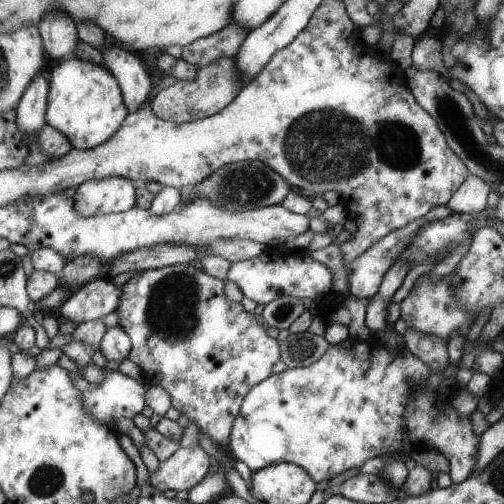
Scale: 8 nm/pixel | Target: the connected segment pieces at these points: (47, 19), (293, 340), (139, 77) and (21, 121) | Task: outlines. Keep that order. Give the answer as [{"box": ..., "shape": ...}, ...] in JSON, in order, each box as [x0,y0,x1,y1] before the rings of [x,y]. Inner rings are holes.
[{"box":[37,9,79,62],"shape":[[[51,9],[37,24],[43,44],[49,56],[57,62],[76,57],[79,46],[79,30],[74,20],[59,9]]]},{"box":[280,331,329,369],"shape":[[[309,331],[290,333],[286,340],[280,341],[280,352],[282,352],[280,358],[288,369],[307,367],[320,360],[329,346],[329,342],[323,336]]]},{"box":[98,46,152,114],"shape":[[[118,46],[98,49],[103,52],[105,66],[115,75],[122,86],[123,99],[130,114],[136,112],[152,94],[151,80],[144,70],[141,60],[129,51],[120,50]]]},{"box":[15,73,49,134],"shape":[[[39,73],[28,86],[22,99],[15,108],[17,112],[17,125],[26,134],[40,133],[47,124],[45,114],[47,111],[47,96],[49,83],[44,78],[45,74]]]}]

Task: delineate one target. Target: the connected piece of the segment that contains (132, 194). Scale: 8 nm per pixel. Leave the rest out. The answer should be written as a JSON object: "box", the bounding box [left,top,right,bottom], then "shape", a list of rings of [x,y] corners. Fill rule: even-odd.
{"box":[75,176,137,216],"shape":[[[120,176],[86,180],[76,187],[75,208],[80,216],[120,213],[136,205],[137,183]]]}

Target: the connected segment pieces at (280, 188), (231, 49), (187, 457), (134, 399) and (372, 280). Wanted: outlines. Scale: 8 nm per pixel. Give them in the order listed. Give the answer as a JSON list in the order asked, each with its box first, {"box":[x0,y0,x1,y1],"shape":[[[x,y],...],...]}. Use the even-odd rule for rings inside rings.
[{"box":[183,160,290,212],"shape":[[[243,160],[224,165],[219,171],[212,172],[203,183],[183,190],[183,193],[184,201],[208,198],[220,208],[237,212],[268,205],[280,205],[289,195],[290,188],[286,186],[286,179],[271,166],[260,161]]]},{"box":[181,23,247,67],"shape":[[[228,23],[222,30],[183,46],[181,58],[197,67],[209,65],[223,57],[233,58],[247,34],[239,25]]]},{"box":[149,446,210,492],"shape":[[[199,446],[178,447],[175,452],[160,463],[160,468],[149,473],[150,484],[154,490],[164,492],[172,489],[176,492],[189,491],[202,480],[210,467],[210,455]]]},{"box":[80,370,146,431],"shape":[[[116,370],[105,372],[100,384],[90,384],[89,389],[80,394],[80,398],[88,414],[116,431],[112,424],[142,412],[146,406],[144,394],[146,390],[138,380]]]},{"box":[347,205,451,299],"shape":[[[446,205],[438,206],[432,211],[428,211],[427,214],[420,219],[411,220],[406,227],[396,229],[395,231],[392,231],[390,235],[384,236],[383,239],[380,239],[378,243],[374,243],[366,252],[364,252],[364,254],[355,258],[347,268],[347,279],[351,295],[354,295],[359,299],[371,299],[378,292],[383,281],[383,276],[390,268],[390,265],[396,261],[397,256],[402,250],[413,241],[413,238],[417,235],[420,228],[425,227],[433,220],[440,220],[450,213],[451,210]]]}]

